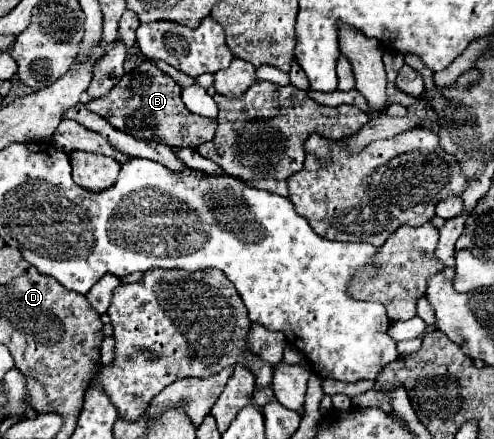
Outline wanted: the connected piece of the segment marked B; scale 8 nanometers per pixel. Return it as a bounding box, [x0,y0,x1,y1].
[85,61,217,149]

